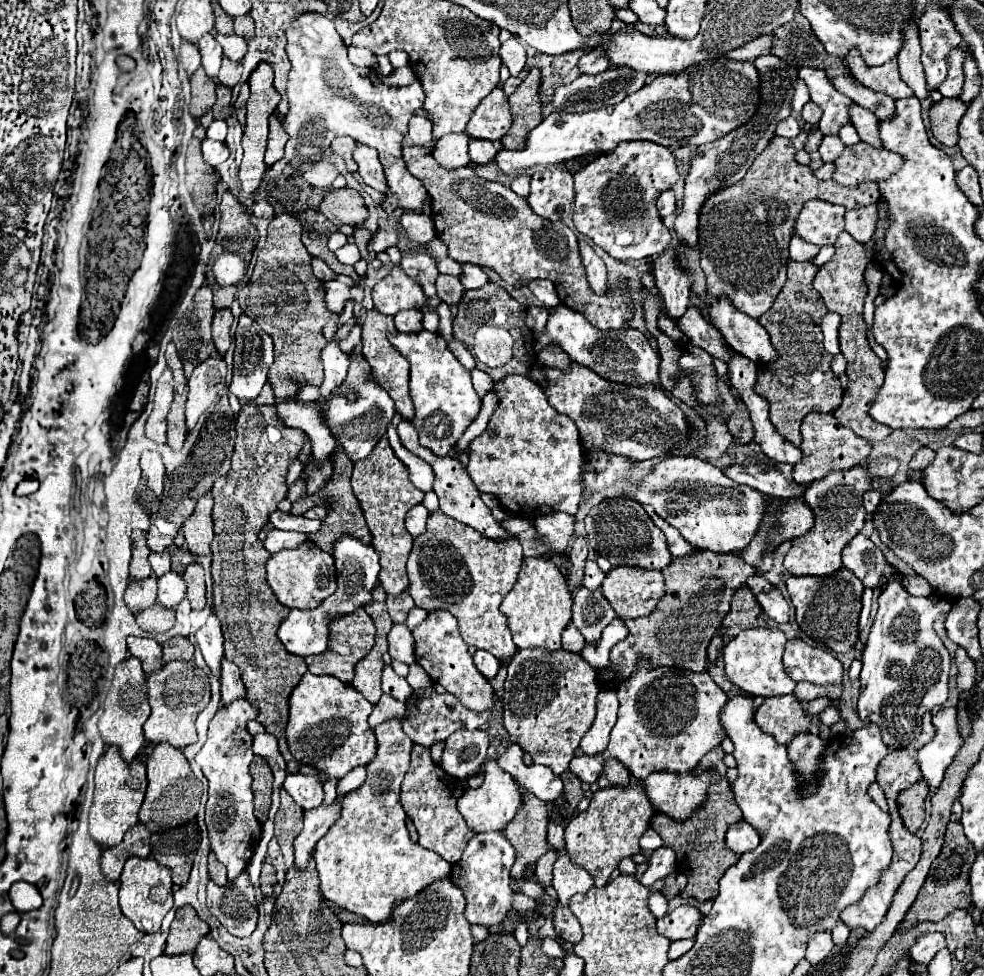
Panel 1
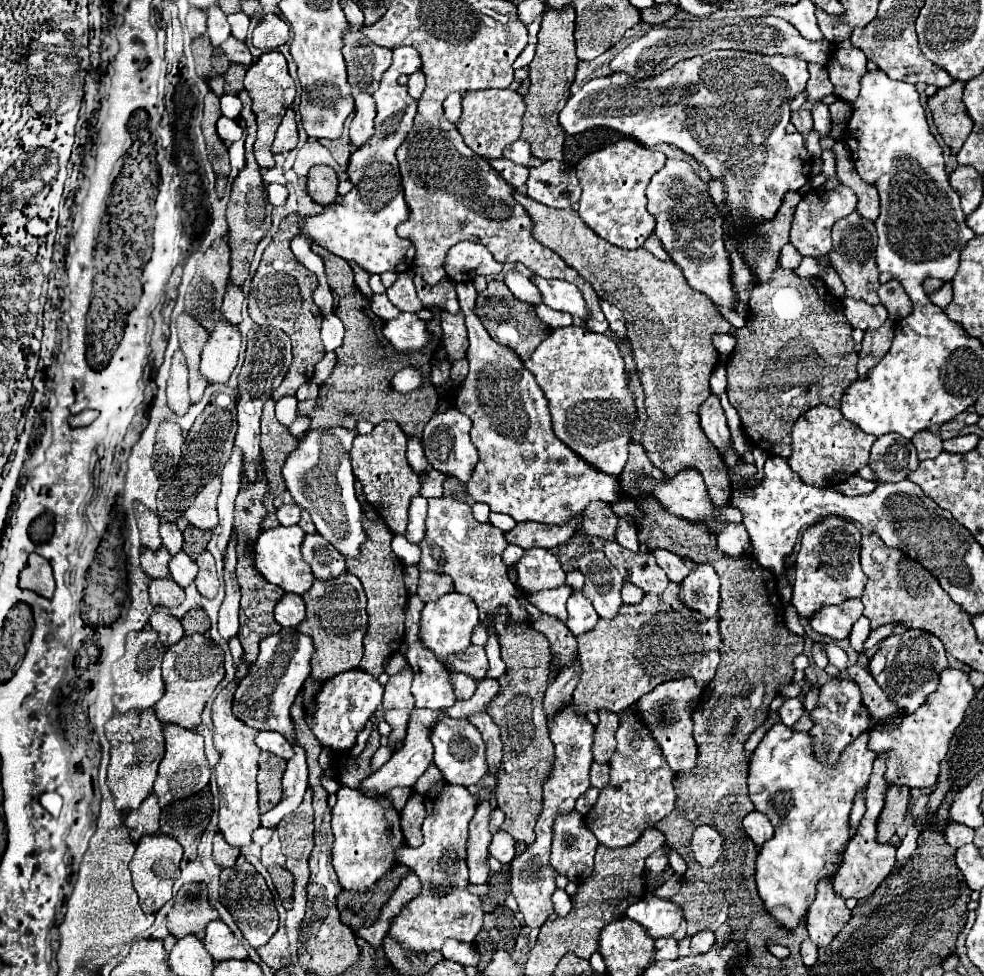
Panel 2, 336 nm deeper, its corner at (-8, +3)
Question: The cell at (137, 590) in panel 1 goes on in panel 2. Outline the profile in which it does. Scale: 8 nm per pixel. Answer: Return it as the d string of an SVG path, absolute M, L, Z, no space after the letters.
M162 546L158 550L150 550L150 548L142 548L142 556L140 556L140 564L142 570L146 572L148 578L166 578L168 576L168 560L172 556L168 554L168 550Z

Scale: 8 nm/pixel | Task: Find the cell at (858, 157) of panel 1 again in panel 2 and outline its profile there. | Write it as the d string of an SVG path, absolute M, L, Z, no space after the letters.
M824 150L822 152L822 162L824 162L824 170L822 174L828 178L828 182L816 190L812 190L814 196L804 196L796 208L794 214L794 222L792 222L792 230L790 230L790 242L792 246L802 254L802 256L826 256L832 250L832 238L830 238L830 230L834 226L836 220L852 214L856 210L856 194L846 188L844 184L840 184L834 176L834 154L832 150Z

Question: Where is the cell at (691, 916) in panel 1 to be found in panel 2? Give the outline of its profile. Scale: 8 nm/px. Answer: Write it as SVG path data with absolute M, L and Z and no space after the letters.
M660 938L658 950L654 950L656 960L674 960L678 958L678 942L674 938Z

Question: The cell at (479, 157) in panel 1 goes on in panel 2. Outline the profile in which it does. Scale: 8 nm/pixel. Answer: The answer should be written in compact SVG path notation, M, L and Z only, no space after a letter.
M500 158L500 160L490 160L490 166L514 188L522 188L526 184L526 178L528 178L528 168L526 166L518 166L506 158Z

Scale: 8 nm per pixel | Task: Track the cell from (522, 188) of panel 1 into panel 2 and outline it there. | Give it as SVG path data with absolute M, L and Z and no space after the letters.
M516 140L512 142L510 146L506 146L504 150L504 158L516 162L516 164L522 164L522 166L528 166L530 160L532 160L532 154L530 154L530 144L526 140Z

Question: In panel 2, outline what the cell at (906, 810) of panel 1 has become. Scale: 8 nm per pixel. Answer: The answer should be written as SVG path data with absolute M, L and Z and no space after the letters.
M890 786L884 794L884 808L878 816L878 842L886 844L890 838L896 834L896 828L904 822L906 810L908 810L908 800L910 800L910 788L906 786Z

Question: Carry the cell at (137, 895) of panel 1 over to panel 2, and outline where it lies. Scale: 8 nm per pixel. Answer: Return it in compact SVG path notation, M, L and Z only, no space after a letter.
M146 834L146 838L140 838L134 858L130 862L130 872L134 880L134 890L138 892L140 898L140 908L144 912L156 912L172 898L172 884L180 876L180 860L182 860L182 846L172 836Z

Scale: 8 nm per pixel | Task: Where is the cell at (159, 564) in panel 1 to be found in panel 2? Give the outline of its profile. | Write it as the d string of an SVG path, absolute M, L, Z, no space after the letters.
M170 522L160 524L160 536L162 536L164 548L166 548L172 556L182 550L182 532L178 530L176 524L170 524Z

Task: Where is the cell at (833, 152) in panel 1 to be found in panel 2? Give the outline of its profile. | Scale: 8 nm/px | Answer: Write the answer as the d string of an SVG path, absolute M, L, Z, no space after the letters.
M816 102L814 108L810 110L810 114L812 114L812 120L814 120L814 128L820 132L820 136L828 136L828 132L830 132L830 124L832 124L828 106L822 104L822 102Z

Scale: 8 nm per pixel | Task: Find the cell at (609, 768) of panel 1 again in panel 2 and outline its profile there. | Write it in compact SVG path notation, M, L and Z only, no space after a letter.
M598 710L600 722L594 726L594 744L592 754L594 762L608 764L610 756L616 750L616 728L618 728L618 716L608 710Z

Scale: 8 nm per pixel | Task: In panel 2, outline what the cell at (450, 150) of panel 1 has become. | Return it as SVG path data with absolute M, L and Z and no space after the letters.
M458 92L450 94L450 96L444 100L444 114L446 114L446 118L448 118L452 124L458 124L458 120L460 120L460 114L462 114L460 100L462 100L462 96L460 96Z

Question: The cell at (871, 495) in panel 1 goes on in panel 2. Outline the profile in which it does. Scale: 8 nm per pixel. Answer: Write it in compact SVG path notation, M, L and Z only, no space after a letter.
M854 474L854 476L846 478L844 482L836 484L834 488L838 488L838 492L842 492L846 496L862 496L862 494L870 494L876 488L876 482L862 480L858 474Z

